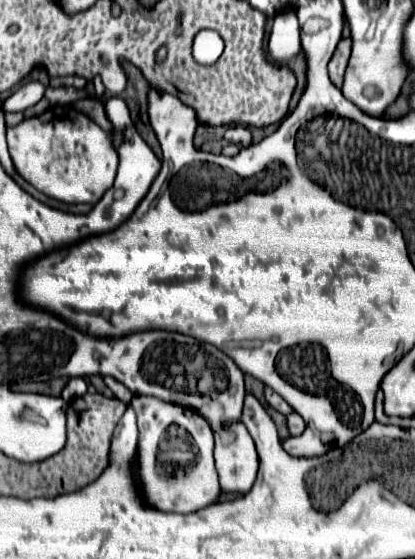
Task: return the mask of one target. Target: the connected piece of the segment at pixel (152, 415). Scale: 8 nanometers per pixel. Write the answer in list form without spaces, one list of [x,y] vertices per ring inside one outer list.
[[[135,395],[131,399],[131,407],[135,409],[139,427],[137,463],[139,463],[139,483],[145,501],[159,511],[173,511],[173,513],[191,513],[215,503],[221,495],[221,489],[213,461],[213,431],[209,423],[199,413],[187,407],[179,407],[149,395]]]

